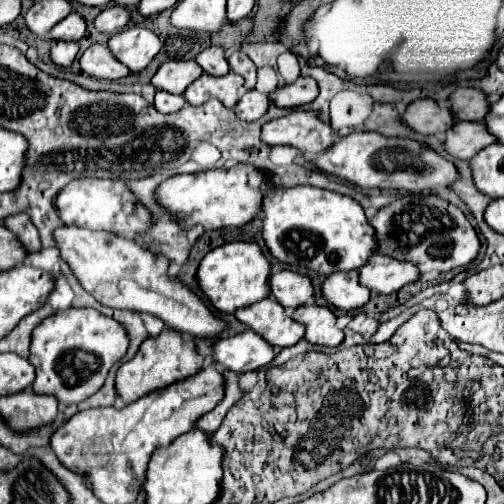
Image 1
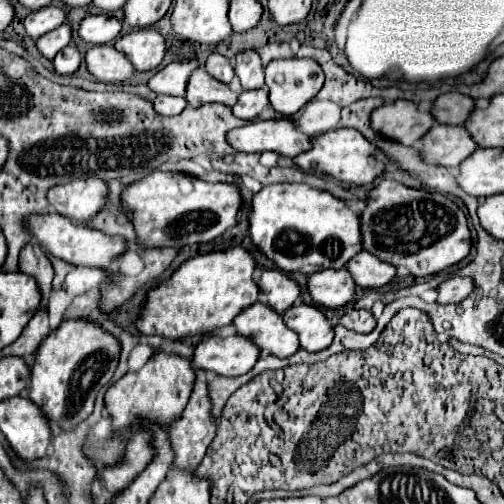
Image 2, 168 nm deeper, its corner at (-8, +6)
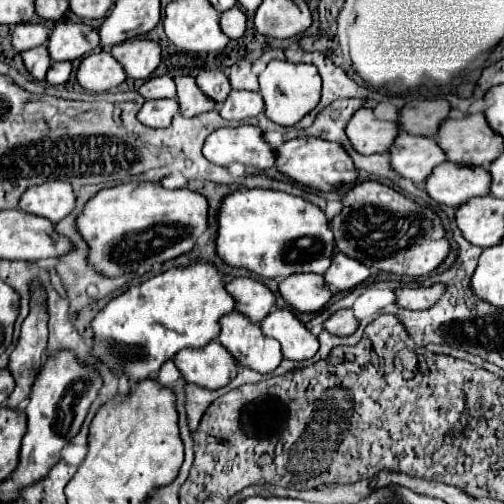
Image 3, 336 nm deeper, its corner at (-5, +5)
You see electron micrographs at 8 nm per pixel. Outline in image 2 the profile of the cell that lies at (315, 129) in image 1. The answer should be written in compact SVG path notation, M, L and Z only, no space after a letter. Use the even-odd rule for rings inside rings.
M278 118L278 120L260 120L230 130L228 142L242 152L276 150L282 156L296 158L304 150L310 150L312 136L300 132L292 118Z

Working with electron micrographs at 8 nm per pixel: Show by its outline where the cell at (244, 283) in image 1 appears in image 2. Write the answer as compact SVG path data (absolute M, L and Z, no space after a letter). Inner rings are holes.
M242 246L194 256L186 260L170 276L170 280L160 282L160 286L148 292L142 318L136 322L136 326L146 336L158 334L170 340L200 332L212 334L216 328L232 324L240 310L258 300L260 288L256 286L254 270L256 260Z

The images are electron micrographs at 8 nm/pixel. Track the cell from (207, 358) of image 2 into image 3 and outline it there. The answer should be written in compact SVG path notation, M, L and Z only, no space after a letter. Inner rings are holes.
M217 341L203 349L183 349L173 357L173 363L187 383L203 389L221 389L237 375L237 363Z

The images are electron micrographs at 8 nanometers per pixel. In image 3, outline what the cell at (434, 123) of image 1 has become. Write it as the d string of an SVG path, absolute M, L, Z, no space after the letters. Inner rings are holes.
M371 109L355 111L345 127L345 135L351 141L351 147L361 155L389 151L397 133L397 123L375 119Z

